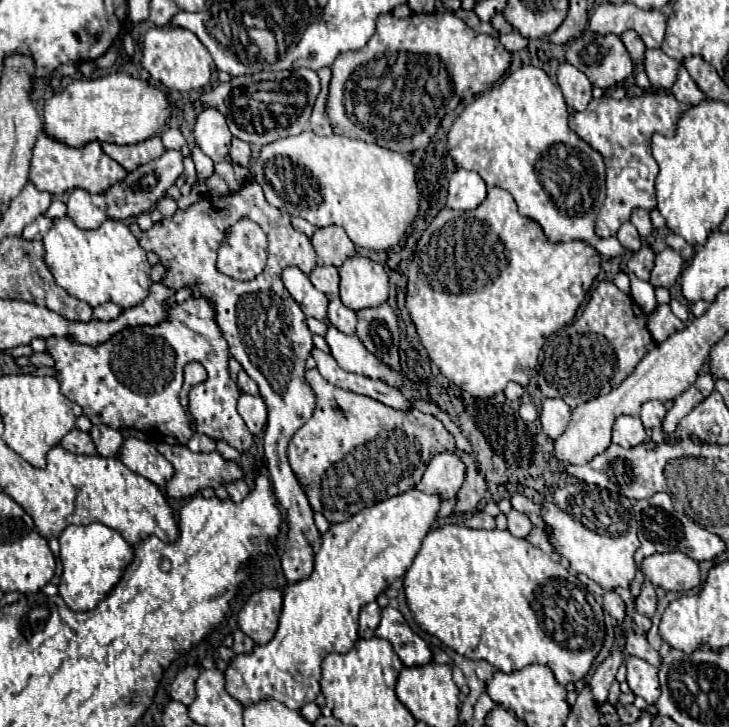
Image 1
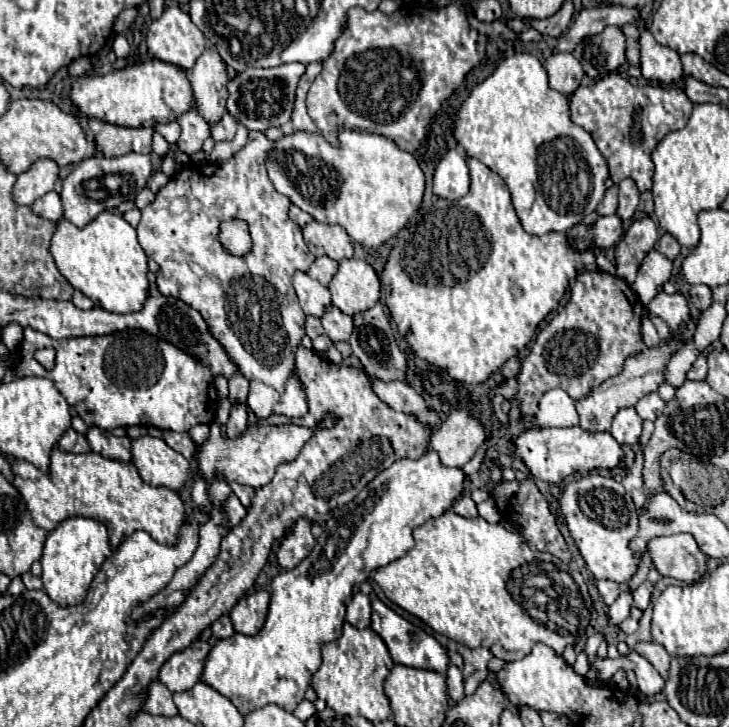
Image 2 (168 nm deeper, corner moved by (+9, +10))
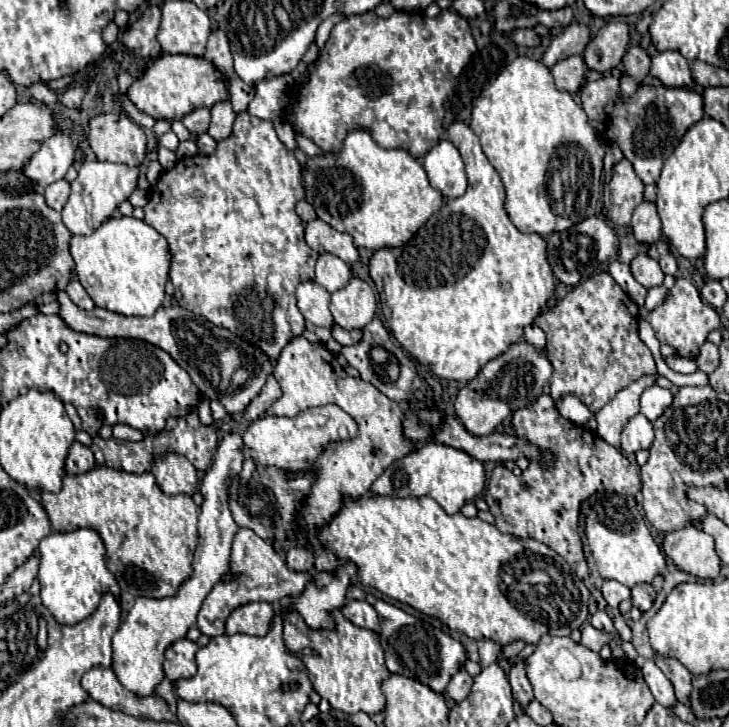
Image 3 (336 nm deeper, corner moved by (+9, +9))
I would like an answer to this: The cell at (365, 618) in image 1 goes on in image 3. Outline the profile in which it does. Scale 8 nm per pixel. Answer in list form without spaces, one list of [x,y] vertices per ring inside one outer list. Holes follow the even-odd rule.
[[[354,600],[354,602],[346,604],[346,606],[342,608],[342,614],[344,614],[350,622],[354,622],[356,626],[360,626],[360,628],[368,628],[368,630],[374,630],[374,632],[380,630],[378,614],[376,614],[374,606],[370,606],[366,600],[362,600],[362,602],[360,602],[360,600]]]

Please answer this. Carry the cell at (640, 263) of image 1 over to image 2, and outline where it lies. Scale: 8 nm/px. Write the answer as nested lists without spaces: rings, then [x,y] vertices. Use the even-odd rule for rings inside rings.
[[[650,217],[634,221],[620,239],[620,243],[614,247],[616,269],[618,269],[616,275],[624,279],[628,285],[632,285],[642,259],[656,245],[656,241],[658,241],[658,229]]]

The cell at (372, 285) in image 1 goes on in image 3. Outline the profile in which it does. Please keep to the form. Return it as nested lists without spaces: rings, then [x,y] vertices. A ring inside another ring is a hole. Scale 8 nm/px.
[[[352,278],[346,288],[332,294],[330,312],[344,330],[362,330],[376,314],[374,290],[364,280]]]

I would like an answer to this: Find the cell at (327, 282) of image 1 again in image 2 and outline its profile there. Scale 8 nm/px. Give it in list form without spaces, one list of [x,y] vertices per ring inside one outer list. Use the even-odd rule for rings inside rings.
[[[318,257],[318,259],[312,263],[308,275],[310,275],[312,279],[320,281],[322,285],[328,285],[336,271],[338,271],[338,263],[336,263],[334,259],[330,259],[330,257]]]

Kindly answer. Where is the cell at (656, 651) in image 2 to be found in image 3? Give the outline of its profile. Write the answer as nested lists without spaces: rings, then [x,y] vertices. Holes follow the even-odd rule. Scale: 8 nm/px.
[[[656,656],[656,666],[666,674],[666,678],[674,684],[676,690],[676,698],[690,706],[690,690],[692,690],[692,674],[686,670],[686,666],[682,666],[676,658],[662,658]]]

